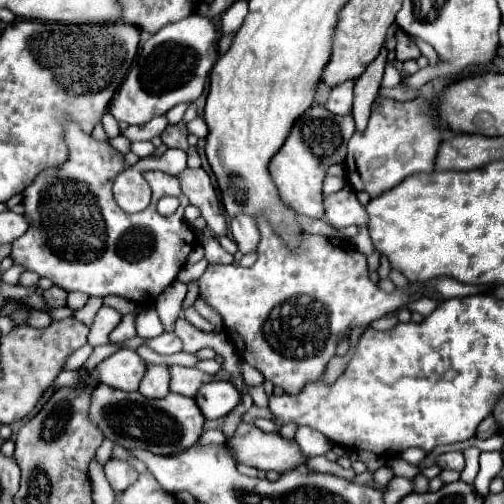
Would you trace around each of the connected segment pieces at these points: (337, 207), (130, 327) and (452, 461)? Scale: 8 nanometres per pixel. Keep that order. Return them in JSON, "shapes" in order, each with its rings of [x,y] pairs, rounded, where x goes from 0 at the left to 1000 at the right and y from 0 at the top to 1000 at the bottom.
{"shapes":[[[[687,369],[663,385],[651,385],[643,393],[643,413],[647,413],[647,437],[659,448],[718,448],[730,444],[730,425],[722,417],[722,409],[710,401],[706,381]]],[[[254,623],[242,631],[242,639],[230,647],[230,655],[222,659],[222,675],[238,679],[238,675],[254,675],[270,667],[270,651],[266,651],[266,627]]],[[[881,897],[865,909],[865,921],[877,929],[877,933],[917,933],[921,929],[921,905],[917,897]]]]}

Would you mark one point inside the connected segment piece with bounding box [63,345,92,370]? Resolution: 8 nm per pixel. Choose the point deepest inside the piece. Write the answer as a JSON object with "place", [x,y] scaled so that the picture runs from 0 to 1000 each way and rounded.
{"place":[157,708]}

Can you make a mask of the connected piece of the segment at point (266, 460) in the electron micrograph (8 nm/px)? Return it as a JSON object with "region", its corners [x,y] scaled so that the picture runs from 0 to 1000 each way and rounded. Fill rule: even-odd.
{"region":[[[472,841],[468,861],[452,873],[464,889],[476,921],[504,925],[512,933],[548,933],[563,940],[607,925],[607,905],[595,901],[595,885],[583,873],[556,865],[556,857],[524,857],[504,841]]]}

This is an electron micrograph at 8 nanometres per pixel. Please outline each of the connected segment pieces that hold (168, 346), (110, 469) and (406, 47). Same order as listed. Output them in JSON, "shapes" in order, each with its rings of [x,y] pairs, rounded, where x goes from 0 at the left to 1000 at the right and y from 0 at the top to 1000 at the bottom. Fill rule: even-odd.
{"shapes":[[[[325,659],[325,663],[310,667],[310,671],[294,671],[294,675],[286,675],[286,683],[298,694],[313,698],[313,702],[349,702],[349,698],[361,694],[357,671],[349,671],[341,659]]],[[[214,913],[210,925],[206,925],[206,937],[210,937],[210,948],[218,956],[218,964],[230,972],[230,976],[242,976],[250,972],[258,960],[270,956],[274,948],[274,937],[246,913]]],[[[794,63],[790,67],[790,87],[786,87],[786,115],[794,123],[802,123],[802,119],[813,119],[813,115],[829,115],[829,111],[833,111],[829,91],[810,75],[806,63]]]]}

